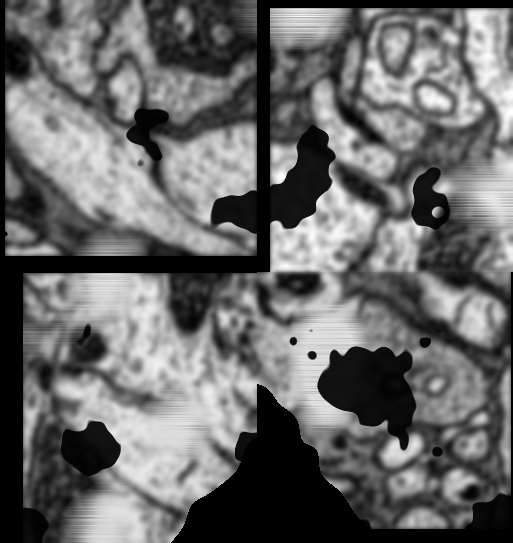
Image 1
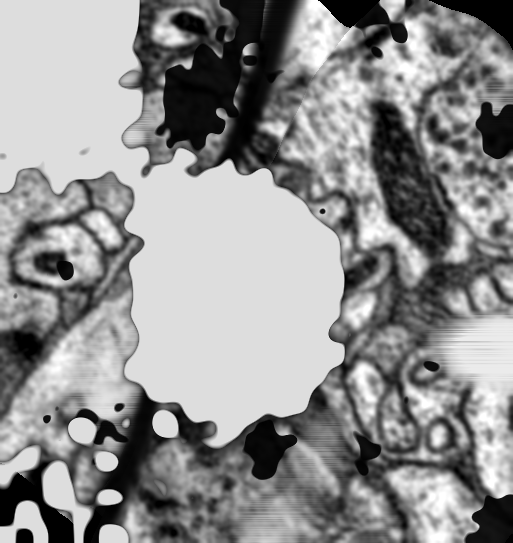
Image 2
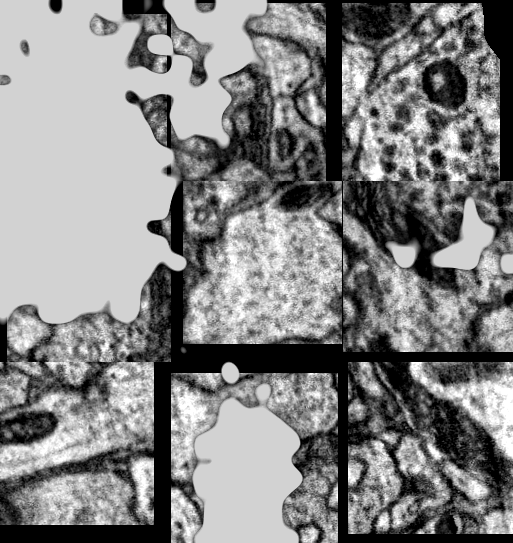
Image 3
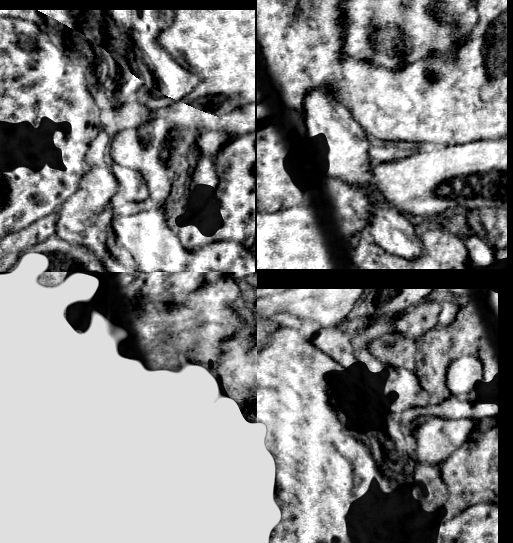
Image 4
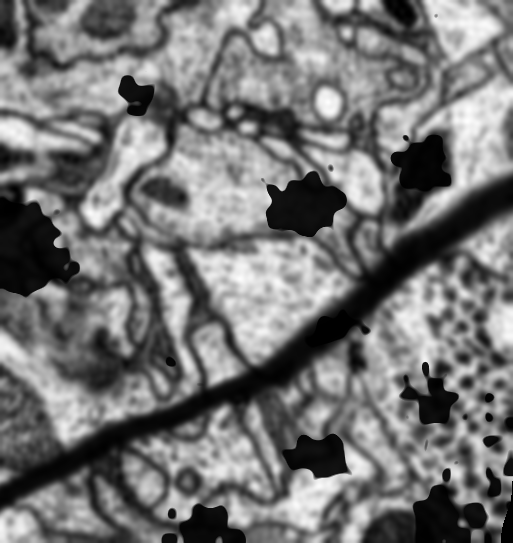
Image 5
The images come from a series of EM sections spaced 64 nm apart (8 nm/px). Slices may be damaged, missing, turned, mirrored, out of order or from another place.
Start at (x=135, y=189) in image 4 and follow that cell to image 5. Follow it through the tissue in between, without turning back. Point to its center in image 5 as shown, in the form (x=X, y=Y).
(x=311, y=423)

